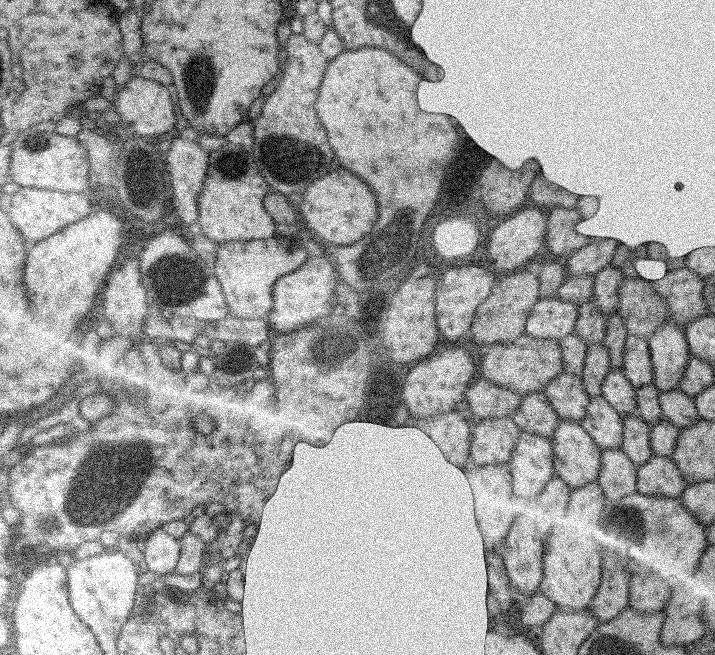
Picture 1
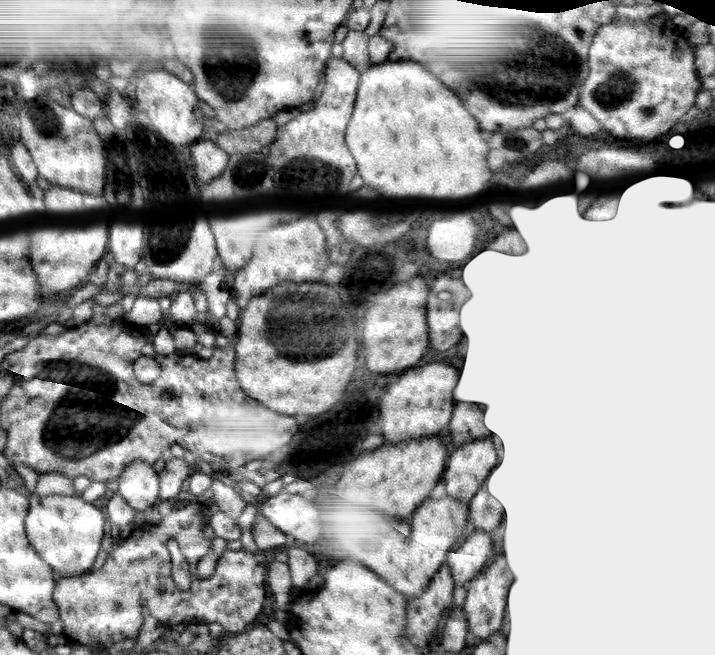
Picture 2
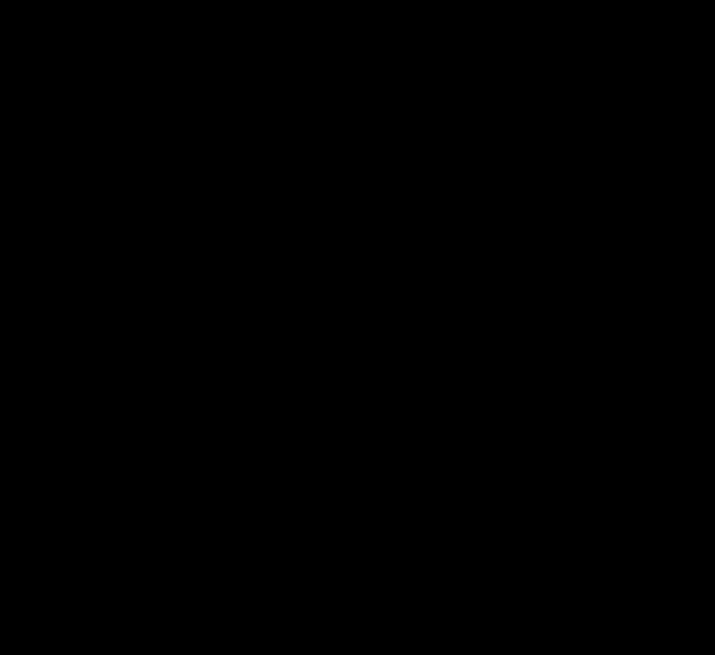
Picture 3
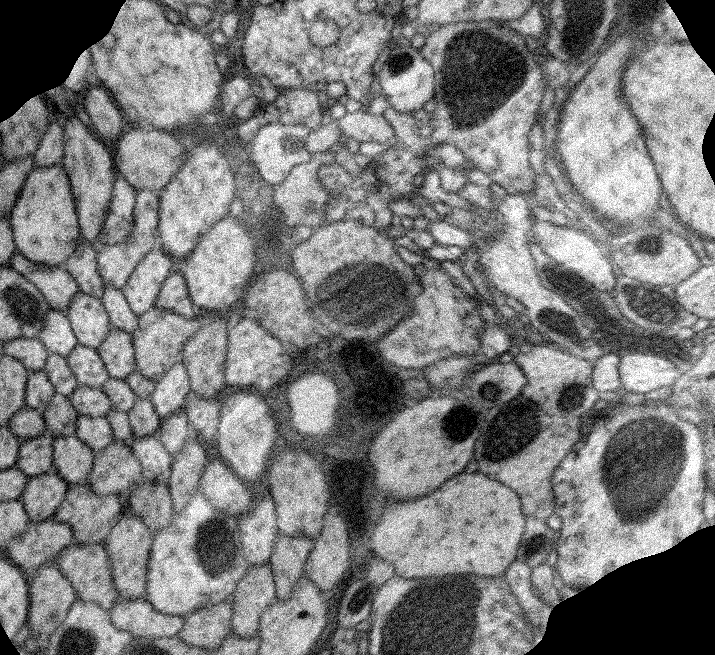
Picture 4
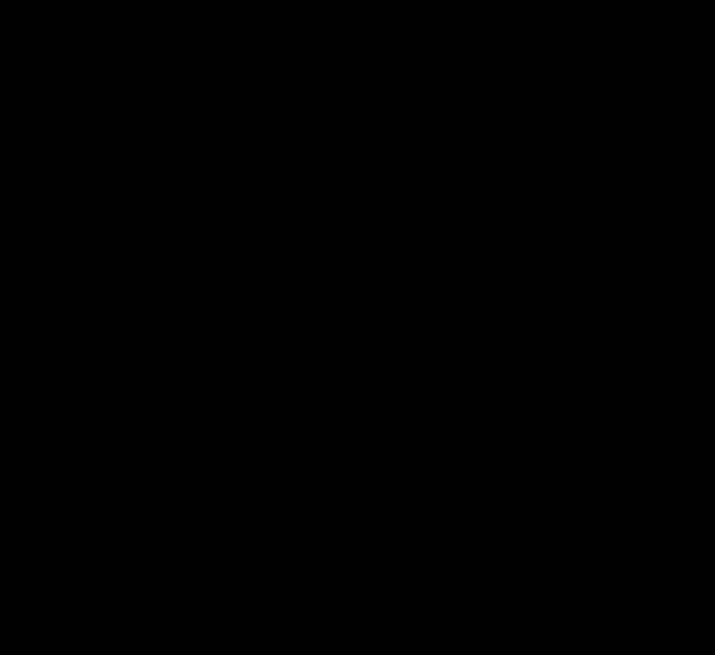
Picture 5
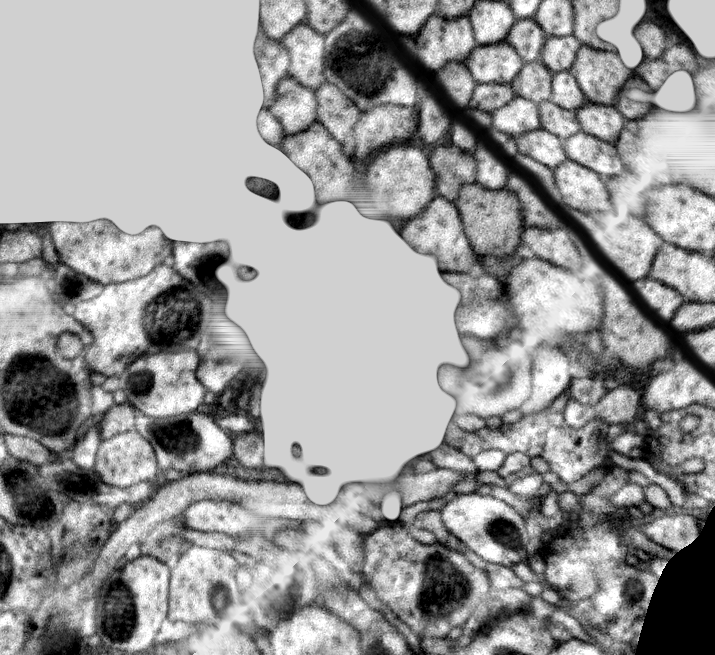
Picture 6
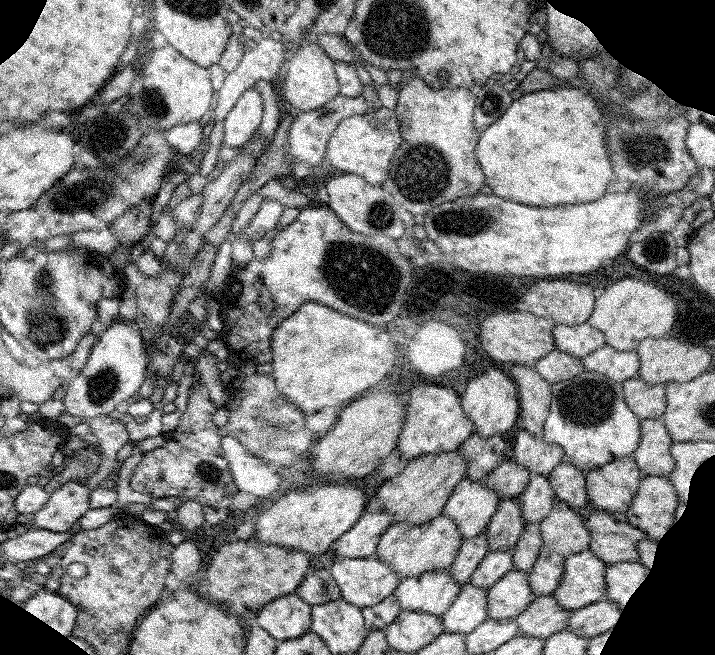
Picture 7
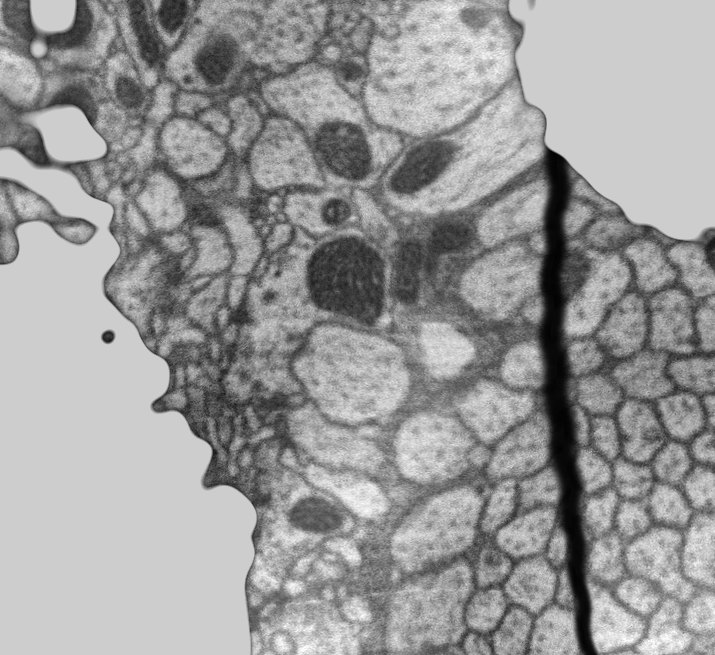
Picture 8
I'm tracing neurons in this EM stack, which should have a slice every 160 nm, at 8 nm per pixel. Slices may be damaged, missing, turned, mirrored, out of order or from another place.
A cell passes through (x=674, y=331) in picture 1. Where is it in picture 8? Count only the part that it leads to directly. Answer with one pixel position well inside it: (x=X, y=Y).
(x=642, y=432)

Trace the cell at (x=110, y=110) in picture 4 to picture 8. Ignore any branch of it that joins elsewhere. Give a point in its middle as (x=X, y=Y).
(x=477, y=648)

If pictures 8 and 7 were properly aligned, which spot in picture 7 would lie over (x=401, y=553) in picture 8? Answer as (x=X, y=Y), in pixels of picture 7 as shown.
(x=250, y=533)

